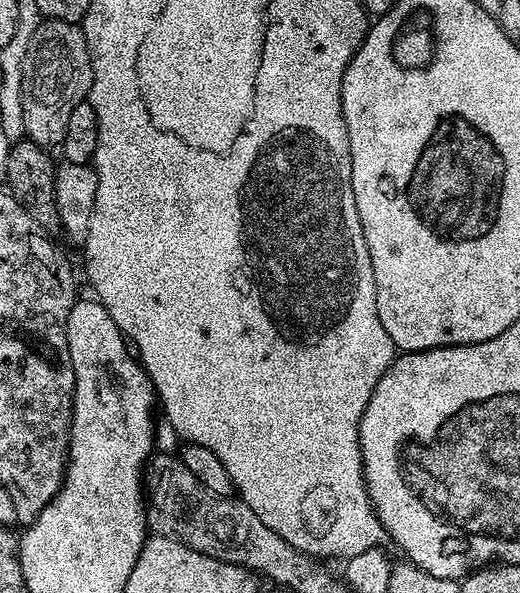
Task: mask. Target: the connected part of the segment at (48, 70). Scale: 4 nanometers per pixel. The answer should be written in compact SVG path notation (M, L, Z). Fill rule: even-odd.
M43 18L32 34L21 68L26 139L51 150L62 145L69 114L90 97L93 70L87 39L79 24Z

